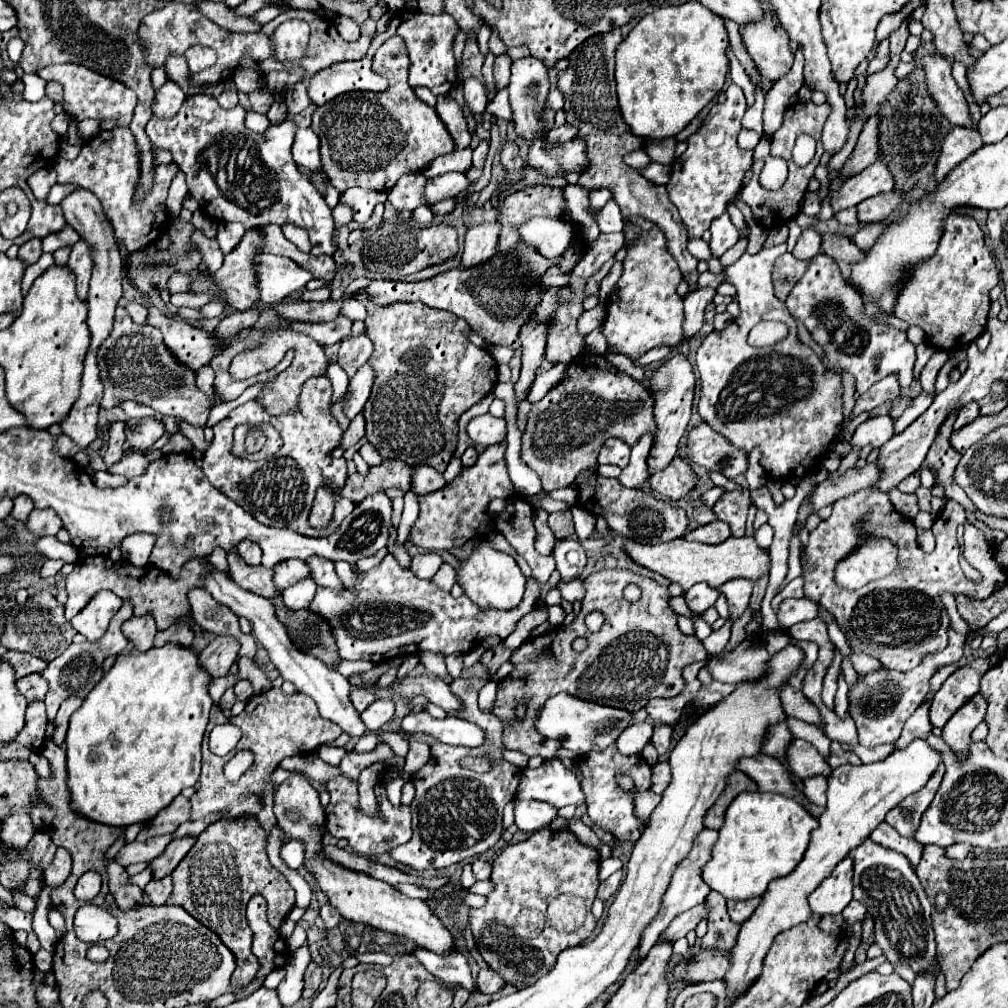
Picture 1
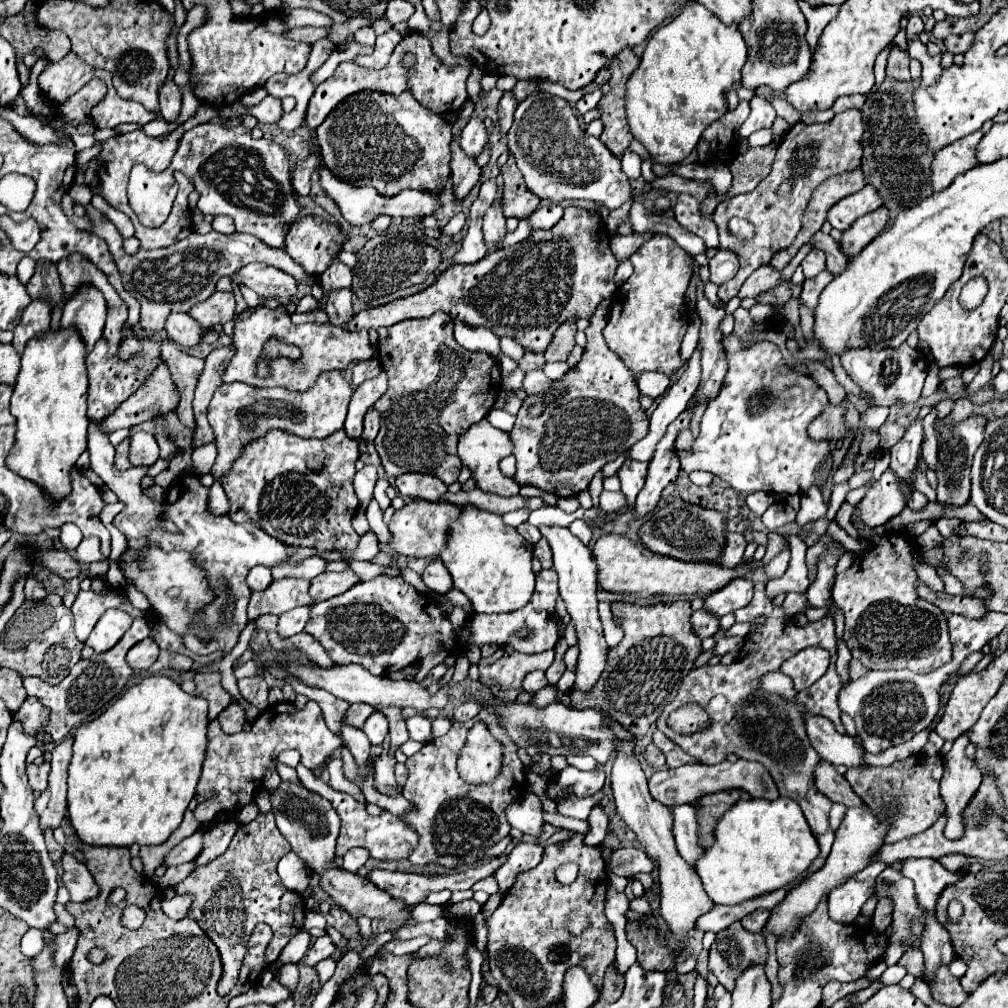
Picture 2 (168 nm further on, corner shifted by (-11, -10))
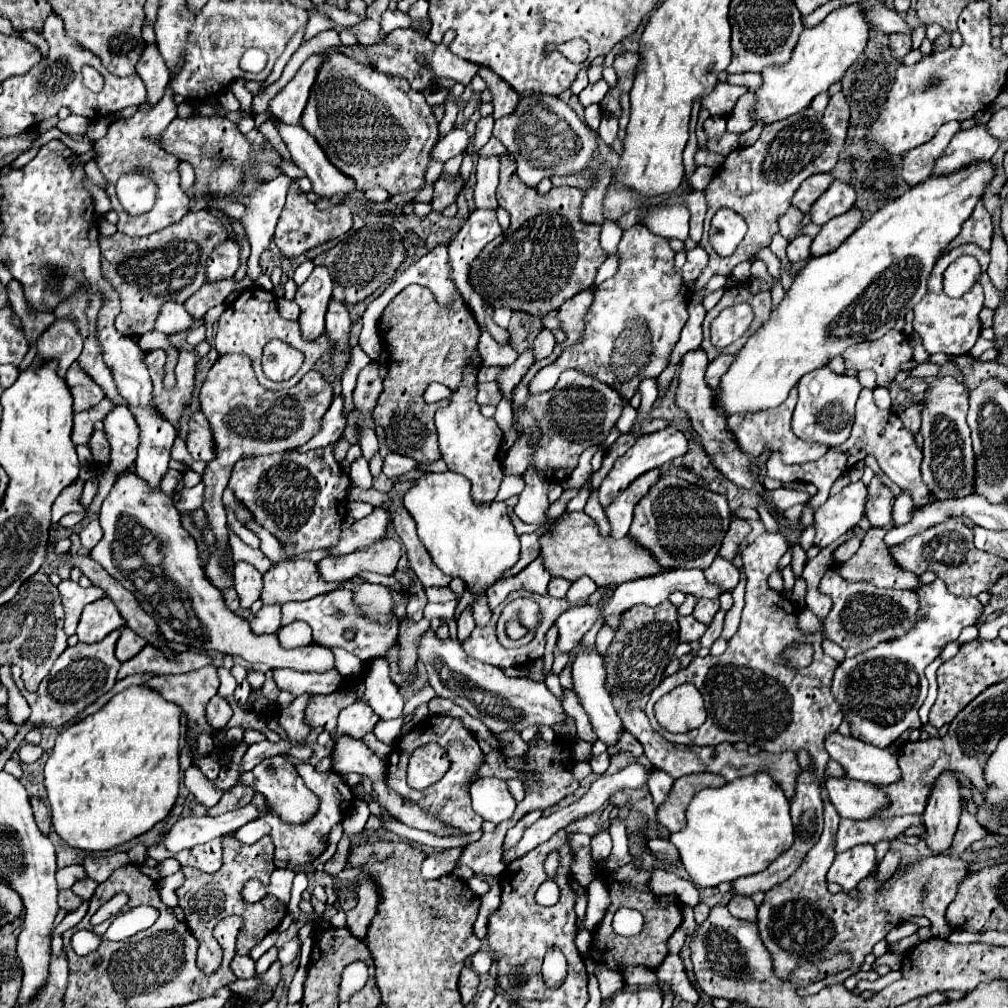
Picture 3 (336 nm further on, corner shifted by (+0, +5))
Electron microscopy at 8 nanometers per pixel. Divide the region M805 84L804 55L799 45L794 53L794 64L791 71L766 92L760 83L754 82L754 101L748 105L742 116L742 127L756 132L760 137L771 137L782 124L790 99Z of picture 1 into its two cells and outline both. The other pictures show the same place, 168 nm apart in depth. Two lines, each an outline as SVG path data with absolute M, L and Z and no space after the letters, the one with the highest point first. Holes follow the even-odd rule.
M799 45L794 53L794 64L791 71L780 80L774 82L773 87L766 93L763 122L764 135L771 137L782 124L785 111L790 105L790 99L805 84L804 55Z
M754 82L754 101L748 105L745 115L742 116L742 127L756 132L760 137L764 136L764 106L766 102L766 91L760 83Z

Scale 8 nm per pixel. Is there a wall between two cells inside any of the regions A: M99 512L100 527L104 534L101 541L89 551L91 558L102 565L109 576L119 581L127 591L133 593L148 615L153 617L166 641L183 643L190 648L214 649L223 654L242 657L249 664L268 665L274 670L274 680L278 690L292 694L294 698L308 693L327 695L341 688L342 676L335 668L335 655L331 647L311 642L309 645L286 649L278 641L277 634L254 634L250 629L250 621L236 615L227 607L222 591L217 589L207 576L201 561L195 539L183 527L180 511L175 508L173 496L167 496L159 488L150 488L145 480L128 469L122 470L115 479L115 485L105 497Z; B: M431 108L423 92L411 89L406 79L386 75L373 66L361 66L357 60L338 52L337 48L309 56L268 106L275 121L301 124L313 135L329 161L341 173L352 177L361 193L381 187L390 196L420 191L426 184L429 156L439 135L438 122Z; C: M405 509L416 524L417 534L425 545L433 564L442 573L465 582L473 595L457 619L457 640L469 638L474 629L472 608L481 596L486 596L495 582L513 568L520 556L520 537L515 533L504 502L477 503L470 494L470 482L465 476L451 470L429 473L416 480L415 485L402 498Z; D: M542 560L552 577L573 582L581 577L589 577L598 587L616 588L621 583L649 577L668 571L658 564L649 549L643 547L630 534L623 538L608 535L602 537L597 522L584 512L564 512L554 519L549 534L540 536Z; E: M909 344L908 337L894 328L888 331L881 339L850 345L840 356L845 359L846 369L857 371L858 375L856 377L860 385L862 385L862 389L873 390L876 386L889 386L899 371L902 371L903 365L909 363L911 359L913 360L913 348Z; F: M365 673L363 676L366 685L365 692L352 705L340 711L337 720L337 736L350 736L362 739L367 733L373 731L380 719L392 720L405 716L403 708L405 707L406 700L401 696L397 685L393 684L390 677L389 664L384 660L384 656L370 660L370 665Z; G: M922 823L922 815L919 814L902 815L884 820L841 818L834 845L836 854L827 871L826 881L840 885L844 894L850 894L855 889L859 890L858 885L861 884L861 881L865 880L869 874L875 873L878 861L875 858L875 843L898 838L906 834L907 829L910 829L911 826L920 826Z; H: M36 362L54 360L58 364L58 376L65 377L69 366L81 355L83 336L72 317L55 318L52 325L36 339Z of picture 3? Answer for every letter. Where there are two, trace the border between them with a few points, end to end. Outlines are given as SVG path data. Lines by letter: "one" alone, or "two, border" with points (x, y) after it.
A: two, border (334, 668), (320, 673), (303, 672), (292, 668), (277, 668), (274, 670)
B: two, border (325, 53), (325, 60), (317, 71), (302, 110), (300, 123)
C: one
D: one
E: two, border (857, 372), (864, 368), (869, 368), (876, 376), (877, 385)
F: two, border (360, 699), (370, 708), (380, 718)
G: two, border (873, 845), (864, 842), (836, 852)
H: one

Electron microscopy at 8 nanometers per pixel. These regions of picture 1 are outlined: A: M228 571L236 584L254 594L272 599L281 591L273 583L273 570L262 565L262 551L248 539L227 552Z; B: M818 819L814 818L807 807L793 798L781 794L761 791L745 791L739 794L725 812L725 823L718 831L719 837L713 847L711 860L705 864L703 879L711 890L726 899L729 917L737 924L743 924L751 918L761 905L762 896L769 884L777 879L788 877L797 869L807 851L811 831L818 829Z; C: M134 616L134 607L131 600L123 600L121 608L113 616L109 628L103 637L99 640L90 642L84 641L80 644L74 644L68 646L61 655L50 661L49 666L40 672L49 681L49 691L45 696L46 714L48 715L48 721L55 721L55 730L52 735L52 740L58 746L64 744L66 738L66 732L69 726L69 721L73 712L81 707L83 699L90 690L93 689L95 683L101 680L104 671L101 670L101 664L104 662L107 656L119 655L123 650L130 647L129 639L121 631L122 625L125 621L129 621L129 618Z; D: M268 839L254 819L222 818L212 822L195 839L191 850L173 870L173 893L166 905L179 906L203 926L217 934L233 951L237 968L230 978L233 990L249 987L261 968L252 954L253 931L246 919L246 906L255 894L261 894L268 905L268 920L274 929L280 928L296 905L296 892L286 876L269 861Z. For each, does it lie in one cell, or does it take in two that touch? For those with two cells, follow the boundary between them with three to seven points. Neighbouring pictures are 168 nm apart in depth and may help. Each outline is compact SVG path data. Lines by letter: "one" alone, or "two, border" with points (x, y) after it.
A: two, border (236, 546), (238, 554), (247, 563), (253, 565), (261, 564)
B: two, border (761, 897), (751, 897), (748, 900), (726, 900)
C: two, border (82, 699), (78, 695), (67, 697), (60, 704), (54, 719)
D: one

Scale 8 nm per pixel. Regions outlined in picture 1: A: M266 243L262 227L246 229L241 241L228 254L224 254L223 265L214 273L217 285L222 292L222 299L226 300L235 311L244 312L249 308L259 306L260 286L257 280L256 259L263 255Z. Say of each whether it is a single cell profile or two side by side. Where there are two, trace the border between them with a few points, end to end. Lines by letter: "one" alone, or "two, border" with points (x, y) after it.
A: one

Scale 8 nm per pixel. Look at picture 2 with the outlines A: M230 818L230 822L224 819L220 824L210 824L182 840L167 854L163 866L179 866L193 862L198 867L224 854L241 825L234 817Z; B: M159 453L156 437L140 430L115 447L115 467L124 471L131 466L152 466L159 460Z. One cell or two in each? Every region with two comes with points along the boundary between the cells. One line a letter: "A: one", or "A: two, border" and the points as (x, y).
A: two, border (204, 828), (202, 837), (203, 848), (193, 861)
B: two, border (128, 438), (127, 458), (131, 465)

